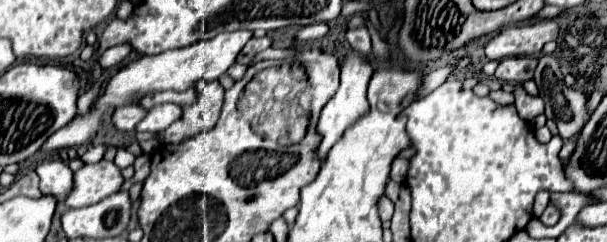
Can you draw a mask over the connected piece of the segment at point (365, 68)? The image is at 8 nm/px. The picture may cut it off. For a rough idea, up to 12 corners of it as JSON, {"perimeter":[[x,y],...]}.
{"perimeter":[[360,52],[340,64],[340,86],[318,120],[318,158],[368,112],[374,72]]}

